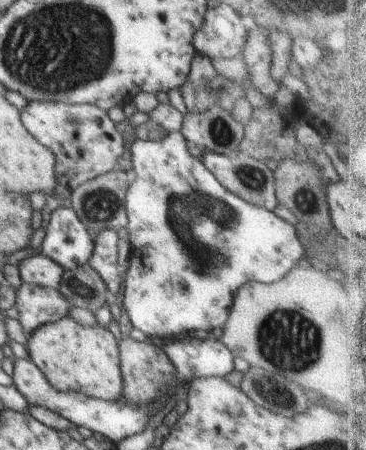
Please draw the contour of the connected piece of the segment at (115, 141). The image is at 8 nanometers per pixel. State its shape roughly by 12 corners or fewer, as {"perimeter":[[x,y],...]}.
{"perimeter":[[29,101],[23,127],[73,190],[117,167],[121,126],[98,105]]}

